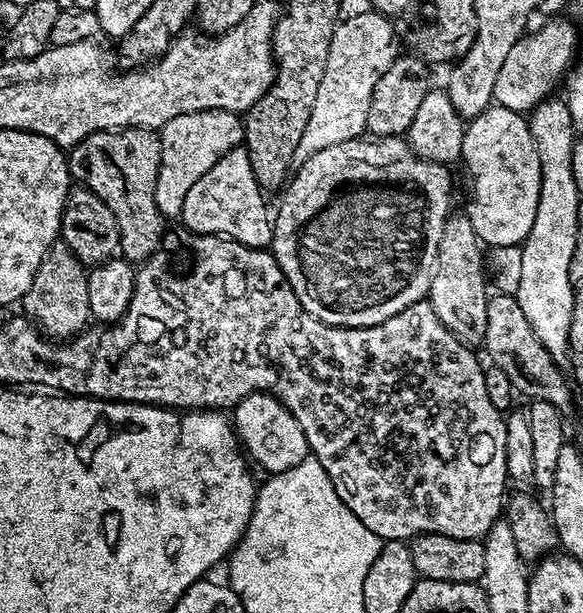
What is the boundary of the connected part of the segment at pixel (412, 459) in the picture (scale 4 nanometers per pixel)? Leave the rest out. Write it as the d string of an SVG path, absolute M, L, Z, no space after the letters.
M178 228L178 231L174 233L171 231L163 234L162 243L158 245L158 251L151 256L151 258L147 258L141 269L137 271L134 279L134 296L130 299L130 307L119 321L109 323L108 330L110 330L110 338L102 338L99 342L89 342L86 336L78 336L69 344L63 345L66 346L63 350L58 347L61 345L51 345L54 347L50 350L50 362L58 369L58 386L62 389L59 391L61 391L63 395L76 398L100 398L104 402L141 402L143 404L153 404L163 408L179 408L178 406L186 406L182 408L205 408L215 412L222 412L227 408L237 406L239 400L241 400L241 398L246 398L249 394L255 392L270 394L274 398L277 398L278 401L281 402L282 407L284 407L300 424L300 428L306 437L306 442L310 445L310 454L322 462L324 472L328 472L328 476L336 488L336 496L340 496L340 500L344 500L344 504L358 517L360 524L364 524L364 528L368 528L368 532L376 532L376 536L383 540L413 540L420 534L443 534L444 536L452 536L453 538L482 540L485 539L486 533L492 528L492 524L499 521L500 515L503 513L504 495L507 493L506 485L508 485L508 479L506 477L506 449L504 448L506 420L503 411L494 407L492 401L488 398L487 389L485 387L485 369L483 363L478 363L478 358L474 355L477 353L475 353L471 347L464 345L463 342L445 326L440 320L440 316L436 316L436 312L428 300L412 304L408 308L401 310L396 316L392 316L388 320L384 320L375 326L359 326L357 328L330 326L327 322L319 322L317 318L313 318L313 316L302 307L300 300L296 296L296 292L292 292L292 284L288 284L284 272L278 267L278 261L276 261L273 253L271 253L269 249L263 248L257 250L251 246L245 246L244 244L235 242L233 238L224 238L217 234L193 234L190 230Z

